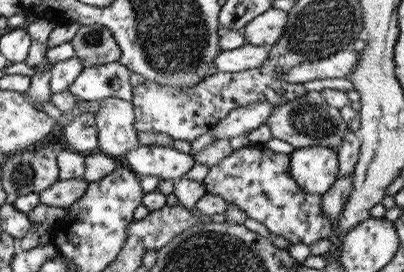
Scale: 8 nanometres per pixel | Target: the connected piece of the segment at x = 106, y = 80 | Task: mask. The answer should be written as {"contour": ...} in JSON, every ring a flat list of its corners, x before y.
{"contour":[[118,62,82,68,67,90,78,101,114,98,131,102,130,74]]}

